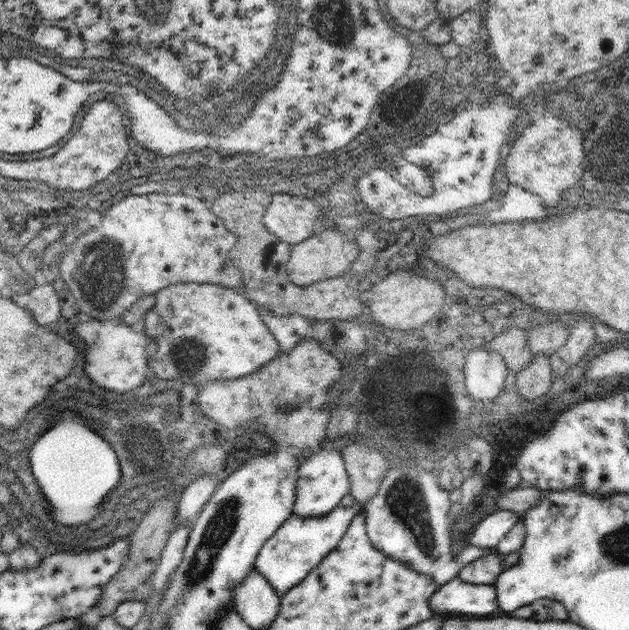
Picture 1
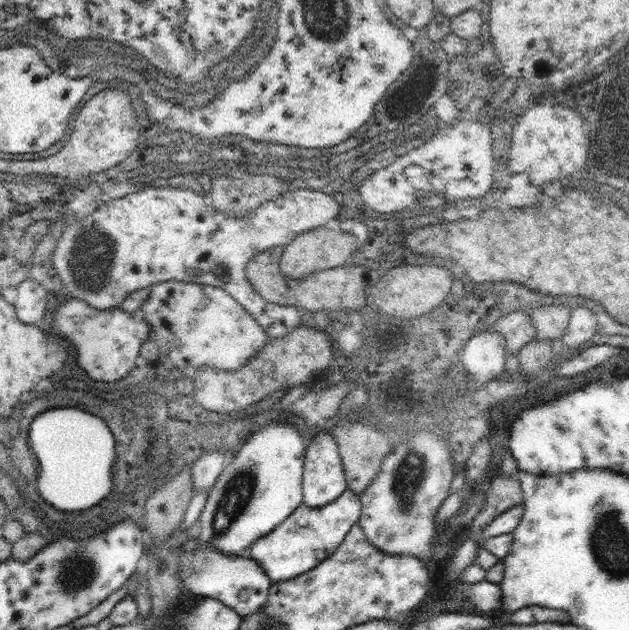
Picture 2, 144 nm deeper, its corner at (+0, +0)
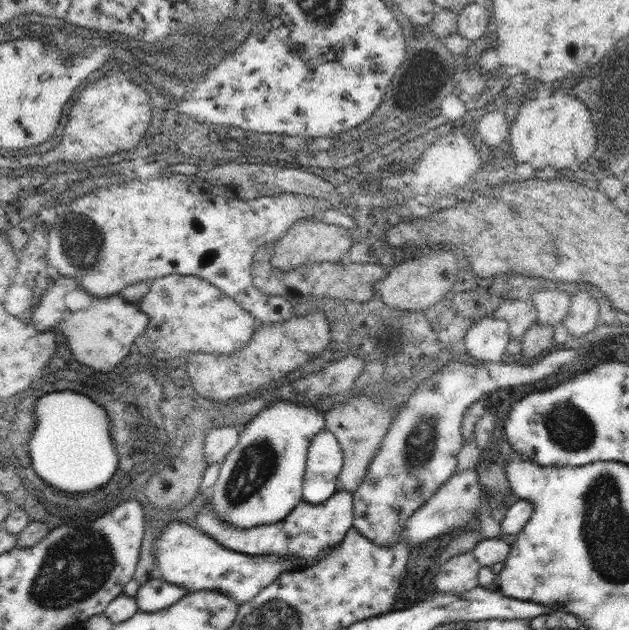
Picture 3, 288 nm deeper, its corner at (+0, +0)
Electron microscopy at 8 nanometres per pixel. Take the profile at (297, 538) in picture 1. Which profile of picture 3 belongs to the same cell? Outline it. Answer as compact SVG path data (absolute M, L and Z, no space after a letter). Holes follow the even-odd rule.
M339 488L329 500L323 504L309 504L309 502L299 502L285 518L283 522L275 522L271 526L261 526L261 528L249 528L249 530L237 530L237 528L227 528L221 526L213 512L211 504L207 500L207 506L203 506L197 514L197 524L195 528L201 530L203 534L213 536L217 544L231 552L241 552L245 556L275 556L283 562L291 562L287 572L291 570L305 570L317 562L317 556L321 552L329 554L347 534L347 530L353 526L353 494Z

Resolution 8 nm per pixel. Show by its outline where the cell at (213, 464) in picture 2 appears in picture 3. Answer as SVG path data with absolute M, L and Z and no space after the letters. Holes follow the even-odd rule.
M233 426L205 430L205 446L203 446L203 458L207 462L207 468L211 464L221 464L231 448L235 448L239 440L239 430Z

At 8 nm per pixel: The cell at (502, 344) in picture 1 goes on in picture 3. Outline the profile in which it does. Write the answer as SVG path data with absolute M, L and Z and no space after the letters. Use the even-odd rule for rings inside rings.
M531 298L527 300L507 300L497 306L493 312L495 320L503 320L509 326L511 340L521 340L527 328L531 328L537 322L537 310Z

